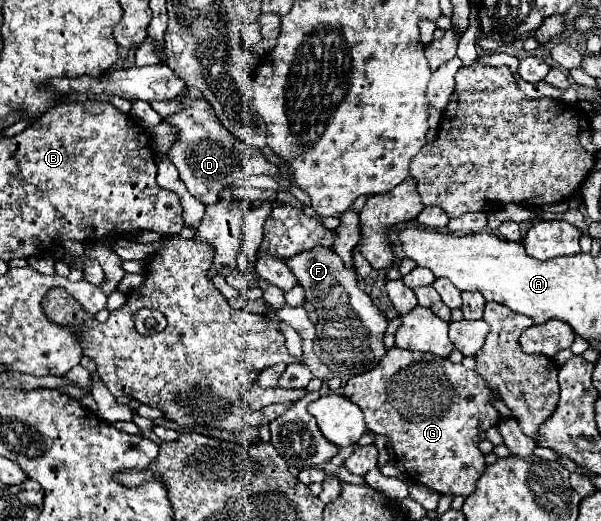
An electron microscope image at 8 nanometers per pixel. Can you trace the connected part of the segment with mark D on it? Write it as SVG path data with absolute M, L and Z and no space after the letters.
M179 94L181 110L177 114L165 116L163 122L177 128L177 140L169 148L169 160L177 166L179 178L187 186L187 190L199 198L203 204L213 204L221 192L221 188L235 184L247 176L267 174L271 178L279 176L279 168L271 164L261 150L237 140L217 118L213 108L203 100L189 100L187 94Z

